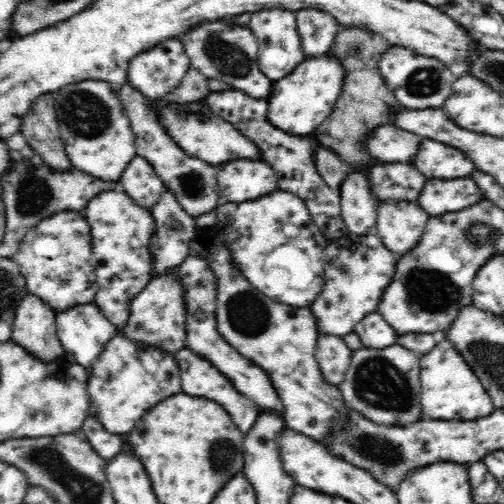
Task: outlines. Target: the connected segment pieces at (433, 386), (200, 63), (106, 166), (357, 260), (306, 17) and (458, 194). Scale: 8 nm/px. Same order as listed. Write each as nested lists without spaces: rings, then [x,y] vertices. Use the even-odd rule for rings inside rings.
[[[440,342],[434,350],[430,350],[420,360],[420,380],[422,380],[422,392],[420,402],[424,414],[436,420],[476,420],[480,416],[490,416],[494,412],[494,406],[490,402],[490,396],[482,388],[480,379],[470,365],[464,362],[464,358],[458,354],[458,350],[450,342]]]
[[[232,17],[206,21],[182,34],[181,41],[191,68],[199,70],[209,79],[222,80],[252,98],[267,99],[270,96],[273,80],[266,77],[257,64],[260,55],[258,39],[247,24],[236,23]]]
[[[83,80],[56,92],[60,136],[70,162],[86,174],[116,184],[128,163],[137,155],[130,119],[118,91],[103,80]]]
[[[376,234],[354,235],[334,239],[324,249],[324,287],[310,304],[319,335],[342,337],[354,332],[360,320],[374,312],[386,288],[392,283],[401,255],[388,250]]]
[[[300,9],[295,13],[305,59],[326,55],[338,32],[339,22],[329,12],[318,9]]]
[[[469,176],[466,180],[428,180],[419,196],[416,202],[432,217],[468,208],[485,198]]]

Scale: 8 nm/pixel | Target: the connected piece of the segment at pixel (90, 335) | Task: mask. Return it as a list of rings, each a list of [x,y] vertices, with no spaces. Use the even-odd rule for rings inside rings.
[[[94,302],[76,305],[62,312],[56,312],[57,335],[66,355],[71,355],[84,368],[92,367],[95,360],[104,352],[111,338],[118,334],[116,327]]]

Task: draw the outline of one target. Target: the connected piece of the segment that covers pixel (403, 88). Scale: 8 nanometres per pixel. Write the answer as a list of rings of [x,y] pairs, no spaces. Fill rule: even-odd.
[[[391,45],[379,61],[379,73],[388,89],[394,93],[399,106],[422,110],[443,108],[446,99],[452,96],[452,84],[459,71],[440,63],[432,57],[417,54],[404,46]]]

